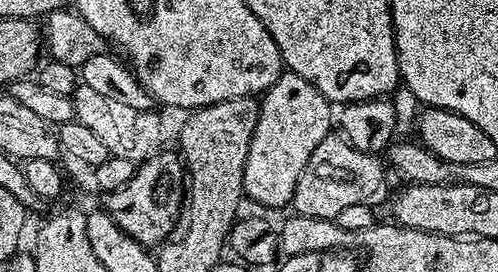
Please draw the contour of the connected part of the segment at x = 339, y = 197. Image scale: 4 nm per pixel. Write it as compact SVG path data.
M331 133L316 145L300 181L296 181L296 193L292 204L299 215L333 219L347 205L370 203L373 195L382 187L382 163L377 154L370 154L350 146L349 140L341 134Z

